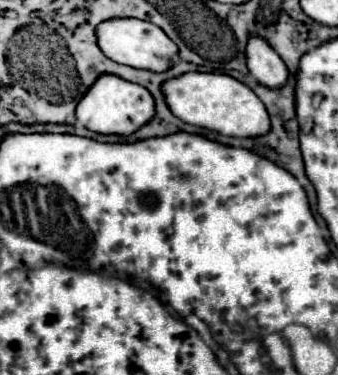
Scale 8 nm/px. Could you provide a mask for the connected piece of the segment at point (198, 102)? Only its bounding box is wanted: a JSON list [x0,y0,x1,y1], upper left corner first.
[160,72,270,136]

